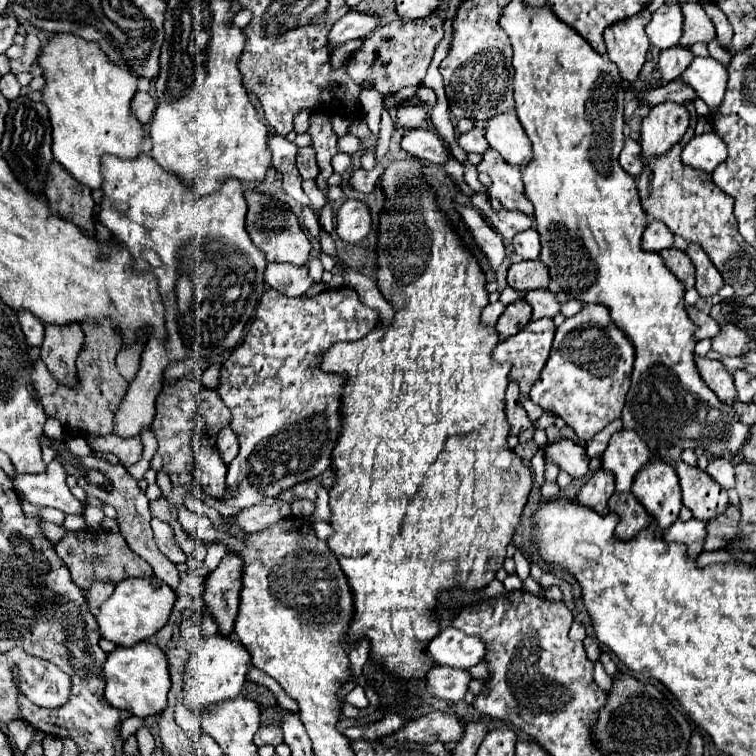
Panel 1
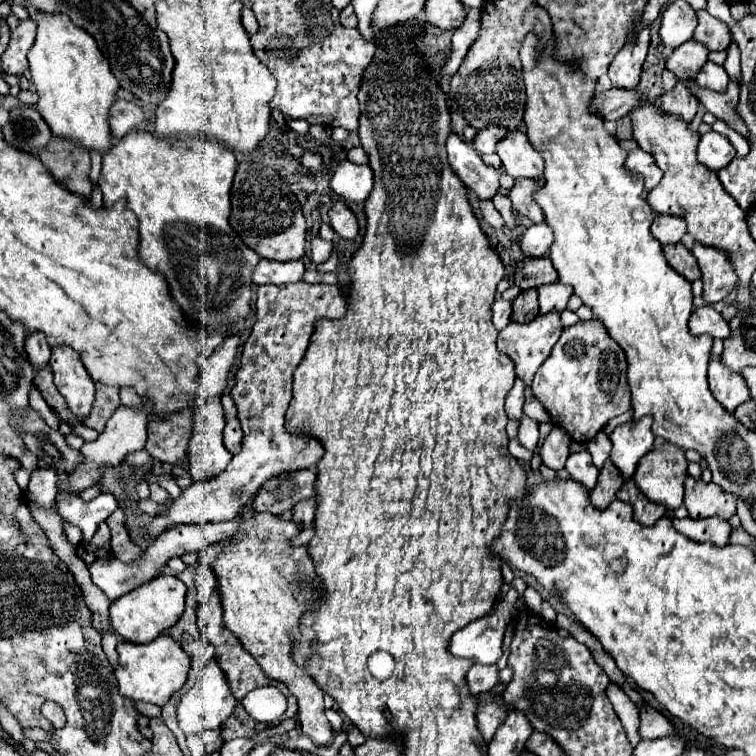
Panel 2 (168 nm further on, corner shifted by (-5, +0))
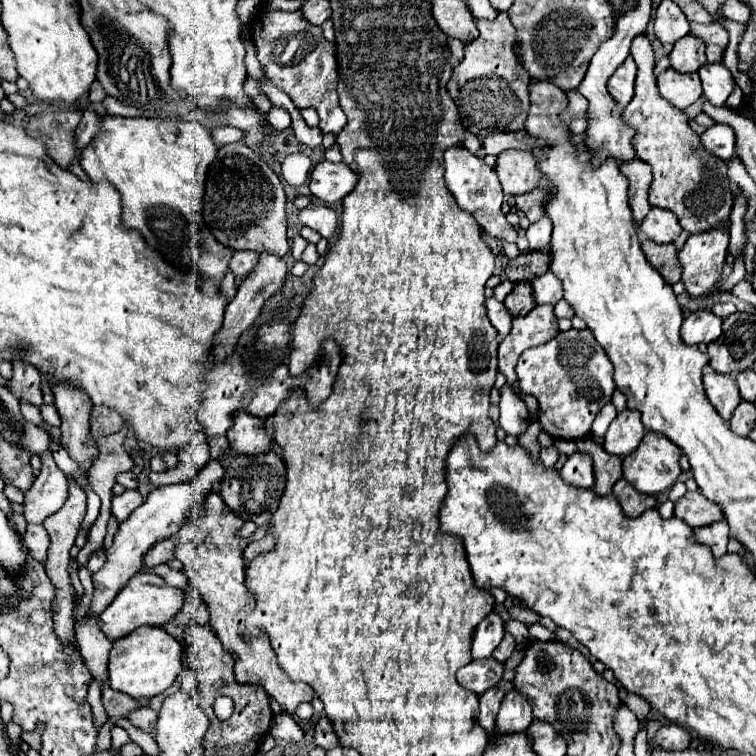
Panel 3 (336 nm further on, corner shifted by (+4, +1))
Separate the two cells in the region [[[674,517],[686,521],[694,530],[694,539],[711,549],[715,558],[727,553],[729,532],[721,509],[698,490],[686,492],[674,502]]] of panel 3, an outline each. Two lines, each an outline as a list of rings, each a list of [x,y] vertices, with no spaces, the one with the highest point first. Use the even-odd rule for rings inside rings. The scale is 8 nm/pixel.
[[[698,490],[686,492],[674,505],[674,517],[686,521],[693,530],[724,520],[721,509]]]
[[[727,520],[718,521],[706,527],[694,529],[694,539],[699,544],[706,545],[711,549],[715,558],[721,558],[727,553],[729,532]]]

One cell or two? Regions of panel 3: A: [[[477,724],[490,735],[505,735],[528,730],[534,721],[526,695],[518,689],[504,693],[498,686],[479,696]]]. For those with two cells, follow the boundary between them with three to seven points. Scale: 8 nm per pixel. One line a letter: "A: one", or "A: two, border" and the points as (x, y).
A: two, border (505, 693), (495, 717), (493, 734)

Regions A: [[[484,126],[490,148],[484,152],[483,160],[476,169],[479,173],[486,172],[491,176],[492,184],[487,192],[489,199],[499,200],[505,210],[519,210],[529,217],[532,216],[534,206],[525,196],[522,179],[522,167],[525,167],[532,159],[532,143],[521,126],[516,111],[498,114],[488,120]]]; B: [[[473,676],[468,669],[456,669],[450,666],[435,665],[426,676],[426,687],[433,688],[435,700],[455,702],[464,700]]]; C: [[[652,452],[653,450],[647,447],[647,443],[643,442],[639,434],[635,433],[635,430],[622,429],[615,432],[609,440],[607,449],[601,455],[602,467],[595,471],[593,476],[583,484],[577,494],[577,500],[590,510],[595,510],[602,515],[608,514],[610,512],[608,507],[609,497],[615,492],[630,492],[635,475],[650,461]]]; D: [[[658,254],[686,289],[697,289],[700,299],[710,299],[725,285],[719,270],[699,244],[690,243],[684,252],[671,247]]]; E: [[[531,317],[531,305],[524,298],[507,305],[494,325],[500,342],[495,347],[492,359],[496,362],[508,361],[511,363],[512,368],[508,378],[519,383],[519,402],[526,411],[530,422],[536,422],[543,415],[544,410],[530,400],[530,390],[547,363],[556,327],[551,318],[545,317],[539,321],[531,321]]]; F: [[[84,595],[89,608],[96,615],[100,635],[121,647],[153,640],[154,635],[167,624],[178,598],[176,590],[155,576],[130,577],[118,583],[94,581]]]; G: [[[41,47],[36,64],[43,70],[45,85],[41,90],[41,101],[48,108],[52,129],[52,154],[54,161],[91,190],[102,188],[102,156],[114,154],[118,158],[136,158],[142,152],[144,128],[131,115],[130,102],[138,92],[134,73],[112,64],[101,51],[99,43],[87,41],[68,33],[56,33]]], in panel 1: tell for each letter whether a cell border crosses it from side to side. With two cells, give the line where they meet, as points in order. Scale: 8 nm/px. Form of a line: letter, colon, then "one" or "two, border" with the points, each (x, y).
A: two, border (490, 148), (493, 148), (504, 161), (521, 167)
B: one
C: two, border (601, 467), (606, 468), (613, 475), (614, 489), (616, 491)
D: two, border (684, 251), (695, 270), (694, 286)
E: two, border (530, 321), (512, 335), (500, 339)
F: two, border (116, 583), (112, 593), (98, 608), (96, 614)
G: one

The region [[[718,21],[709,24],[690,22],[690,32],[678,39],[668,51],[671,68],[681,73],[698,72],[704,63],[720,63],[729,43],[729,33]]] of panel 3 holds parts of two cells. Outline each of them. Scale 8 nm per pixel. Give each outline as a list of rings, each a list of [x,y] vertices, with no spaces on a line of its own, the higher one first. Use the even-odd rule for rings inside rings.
[[[718,21],[709,24],[690,22],[690,33],[704,41],[706,59],[709,63],[720,63],[729,43],[729,33]]]
[[[690,32],[678,39],[667,54],[670,67],[681,73],[698,72],[700,66],[707,62],[704,41]]]

